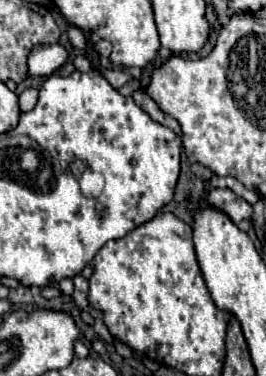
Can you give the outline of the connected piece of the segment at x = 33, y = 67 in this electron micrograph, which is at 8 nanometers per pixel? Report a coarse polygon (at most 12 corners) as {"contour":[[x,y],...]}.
{"contour":[[35,45],[29,77],[49,77],[67,59],[61,45]]}

